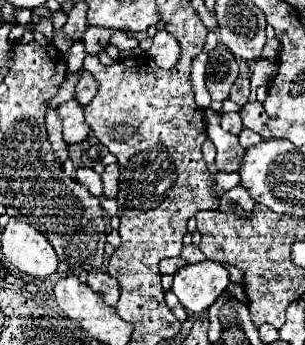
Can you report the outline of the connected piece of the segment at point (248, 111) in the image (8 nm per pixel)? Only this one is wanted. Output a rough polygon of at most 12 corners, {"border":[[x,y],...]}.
{"border":[[246,103],[240,111],[244,127],[272,139],[264,107]]}

